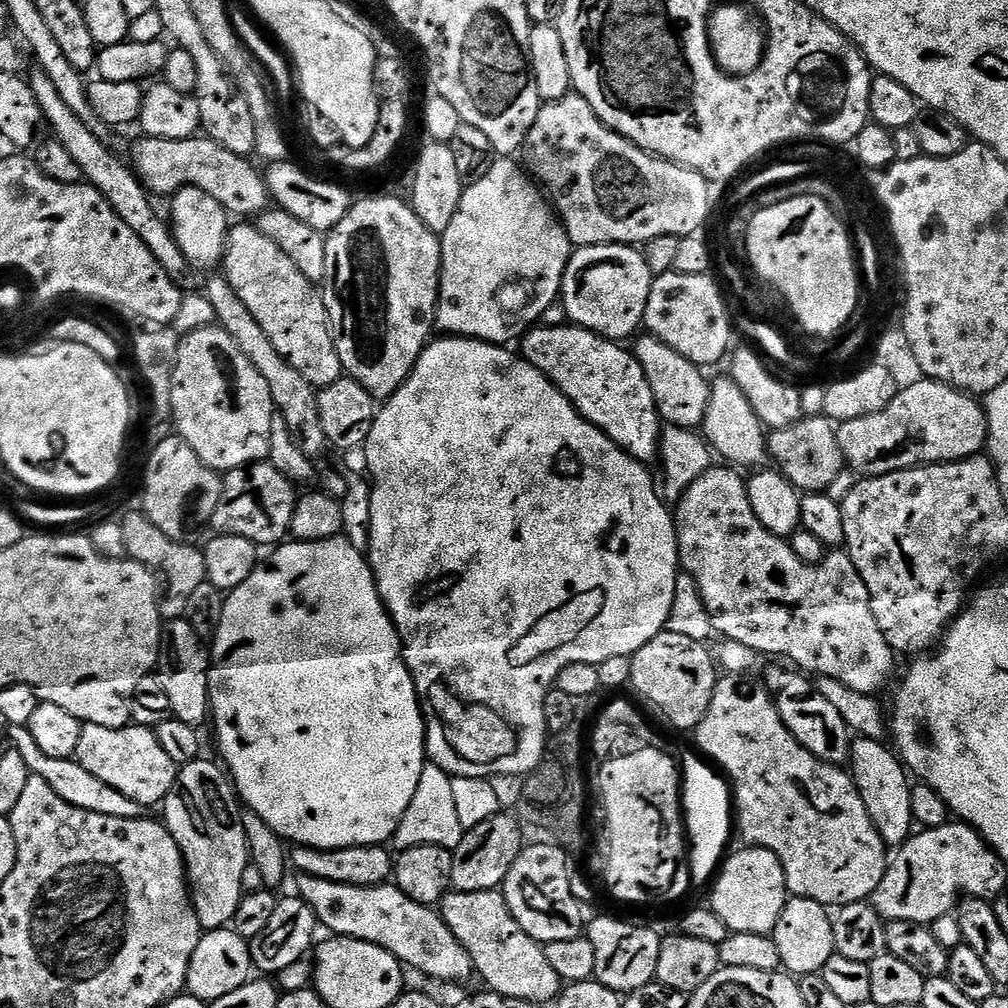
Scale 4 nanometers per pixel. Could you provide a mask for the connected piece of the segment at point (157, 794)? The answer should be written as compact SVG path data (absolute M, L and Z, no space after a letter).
M84 724L74 758L86 766L94 778L102 778L106 786L114 786L114 790L126 794L126 798L134 798L134 802L145 806L160 806L176 784L178 765L170 758L170 754L166 754L166 750L162 750L162 742L158 742L151 727L136 727L107 728Z

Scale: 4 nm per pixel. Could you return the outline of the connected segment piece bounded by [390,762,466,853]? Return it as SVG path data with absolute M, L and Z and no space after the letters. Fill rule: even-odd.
M425 763L422 778L418 778L418 790L414 790L414 798L406 814L402 814L402 822L398 822L396 835L390 841L397 853L408 852L412 848L455 850L460 845L466 831L466 820L457 813L452 781L453 777L446 775L436 764Z

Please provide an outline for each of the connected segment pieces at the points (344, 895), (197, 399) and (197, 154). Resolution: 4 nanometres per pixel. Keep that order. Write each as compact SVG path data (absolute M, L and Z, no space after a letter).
M301 875L299 879L298 895L300 899L308 903L310 910L314 910L319 927L329 928L332 936L345 936L362 942L370 942L374 946L382 946L382 950L394 954L394 958L399 960L401 965L409 969L412 967L414 971L421 972L422 975L429 976L432 980L464 982L469 977L473 977L472 959L466 953L465 948L460 945L458 938L454 938L454 934L448 929L444 919L440 917L439 911L435 907L419 904L406 898L406 894L402 894L402 890L396 887L395 883L389 882L376 884L373 888L362 888L306 875Z
M209 326L196 329L181 339L172 375L171 423L176 424L175 431L180 439L185 440L190 450L206 462L206 466L227 474L235 468L267 461L273 415L270 386L266 386L266 378L254 370L250 358L238 350L238 342L234 342L234 338L230 338L223 328Z
M200 134L185 140L144 136L133 146L130 159L131 167L149 193L168 198L184 187L197 187L216 198L233 217L240 216L236 218L255 218L270 204L265 173L261 169L259 172L252 162L247 156L230 154L226 146L218 146L218 142Z

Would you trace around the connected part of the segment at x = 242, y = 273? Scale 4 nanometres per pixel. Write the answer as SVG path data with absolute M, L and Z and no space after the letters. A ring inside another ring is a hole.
M248 222L237 224L240 225L237 228L235 225L228 233L228 245L222 261L222 272L227 276L230 286L238 290L238 298L246 302L250 314L254 314L254 319L258 321L258 326L266 330L270 342L274 342L274 350L278 350L278 354L282 354L282 358L286 358L286 362L290 362L290 366L294 366L294 370L298 370L306 382L313 384L317 390L338 382L345 375L345 370L338 358L334 324L317 285L311 284L302 270L298 270L298 266L286 258L280 247L270 242L270 238L266 238L255 226Z

